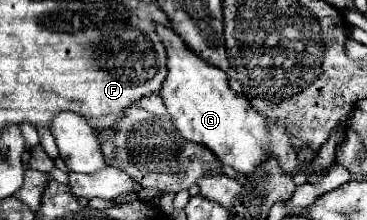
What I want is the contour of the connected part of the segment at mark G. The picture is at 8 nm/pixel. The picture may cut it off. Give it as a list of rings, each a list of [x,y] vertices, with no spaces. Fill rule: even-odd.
[[[155,25],[155,31],[165,45],[169,69],[159,93],[179,133],[187,141],[195,141],[209,147],[221,159],[221,163],[233,167],[243,175],[249,175],[253,167],[263,163],[267,153],[273,153],[279,159],[279,165],[285,167],[289,175],[297,175],[309,167],[307,163],[299,165],[297,153],[287,141],[285,127],[281,125],[265,127],[265,117],[261,117],[257,111],[251,109],[247,97],[235,93],[229,87],[225,71],[195,55],[193,49],[173,31],[173,27]]]

